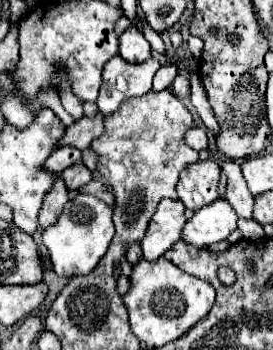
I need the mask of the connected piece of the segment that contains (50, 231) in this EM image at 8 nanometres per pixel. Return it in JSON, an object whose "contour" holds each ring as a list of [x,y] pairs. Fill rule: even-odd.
{"contour":[[[79,193],[67,203],[55,227],[47,227],[47,231],[43,231],[43,245],[49,249],[51,263],[57,275],[65,275],[65,277],[87,275],[97,267],[97,263],[103,259],[115,237],[115,227],[111,217],[113,217],[113,209],[101,199],[91,195]]]}

